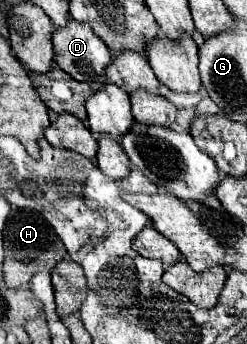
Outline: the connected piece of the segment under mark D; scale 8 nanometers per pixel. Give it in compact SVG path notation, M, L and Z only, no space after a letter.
M71 19L65 29L55 29L53 49L55 49L57 67L69 73L73 79L85 81L93 89L101 89L105 83L109 83L109 79L105 77L105 67L111 63L111 53L105 47L105 43L85 23L77 23Z

